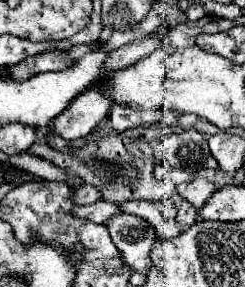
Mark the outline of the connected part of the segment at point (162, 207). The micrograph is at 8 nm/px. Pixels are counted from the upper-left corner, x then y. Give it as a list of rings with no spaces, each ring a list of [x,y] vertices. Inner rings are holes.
[[[171,200],[123,202],[121,208],[123,208],[123,212],[135,214],[135,216],[147,220],[155,228],[157,238],[173,240],[173,238],[177,238],[181,234],[181,228],[177,224],[177,208],[173,206]]]

